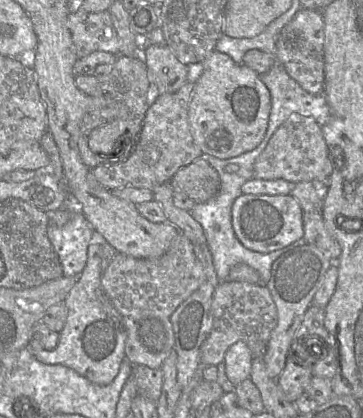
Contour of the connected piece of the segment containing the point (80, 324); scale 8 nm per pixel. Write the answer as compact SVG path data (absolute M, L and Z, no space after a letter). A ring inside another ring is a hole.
M91 243L88 259L78 280L68 293L64 304L68 317L59 332L59 342L53 350L46 350L31 339L28 347L34 357L44 364L60 364L75 370L90 382L105 386L117 376L122 361L126 358L125 342L127 331L121 314L107 297L101 284L101 247Z

